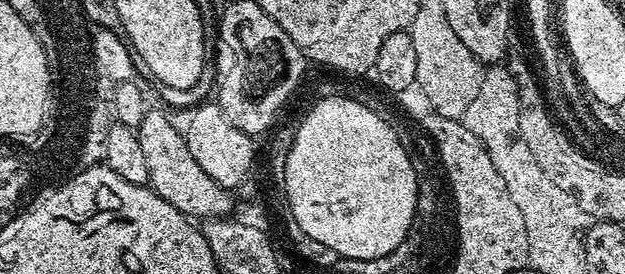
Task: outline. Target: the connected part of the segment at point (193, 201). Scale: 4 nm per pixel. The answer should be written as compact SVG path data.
M148 110L137 131L141 151L145 153L145 163L149 169L147 184L157 195L165 198L169 206L199 222L232 215L232 193L213 182L213 178L209 178L209 174L205 174L201 166L197 166L193 154L189 154L186 135L180 129L179 132L175 129L174 122L165 113Z

